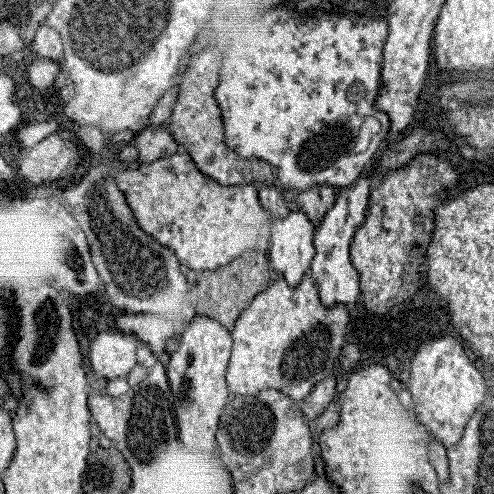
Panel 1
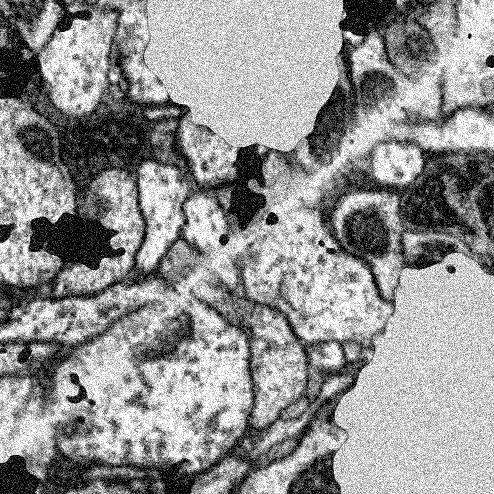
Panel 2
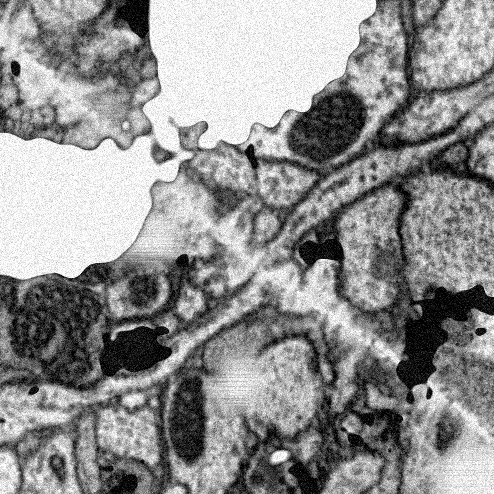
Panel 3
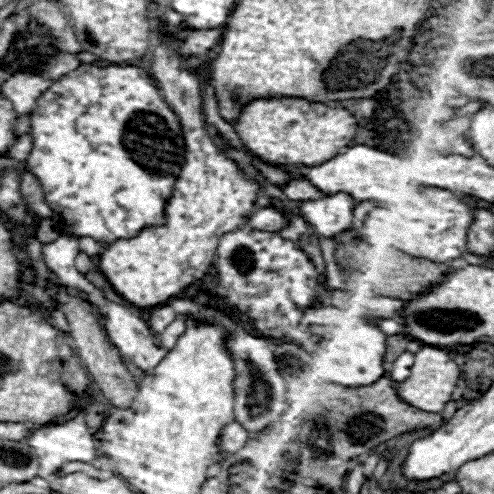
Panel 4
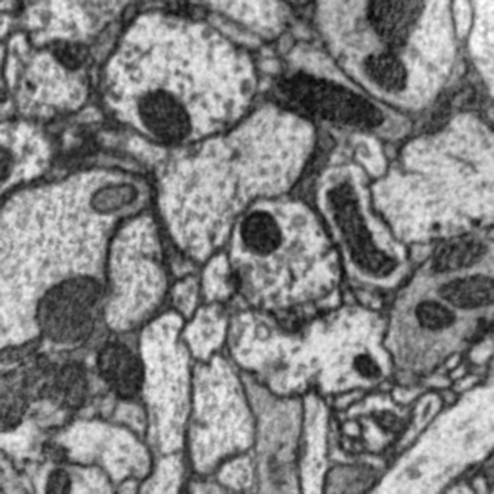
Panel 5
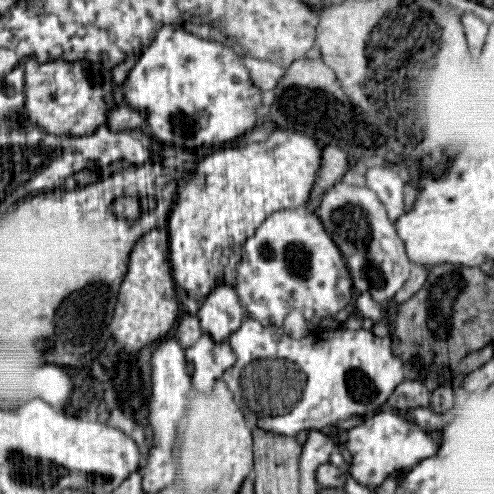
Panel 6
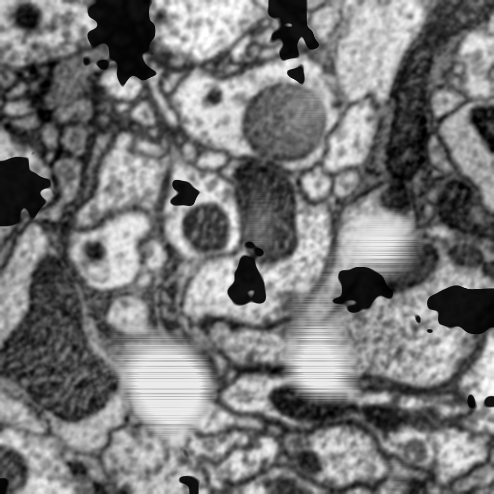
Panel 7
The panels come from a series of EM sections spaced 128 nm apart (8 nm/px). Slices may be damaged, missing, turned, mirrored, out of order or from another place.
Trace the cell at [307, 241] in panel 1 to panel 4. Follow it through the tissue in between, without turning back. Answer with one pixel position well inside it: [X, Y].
[329, 216]

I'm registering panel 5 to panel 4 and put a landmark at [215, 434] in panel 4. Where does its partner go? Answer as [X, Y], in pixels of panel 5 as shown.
[438, 226]

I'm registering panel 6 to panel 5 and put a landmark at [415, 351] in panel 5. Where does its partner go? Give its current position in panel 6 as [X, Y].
[417, 374]

